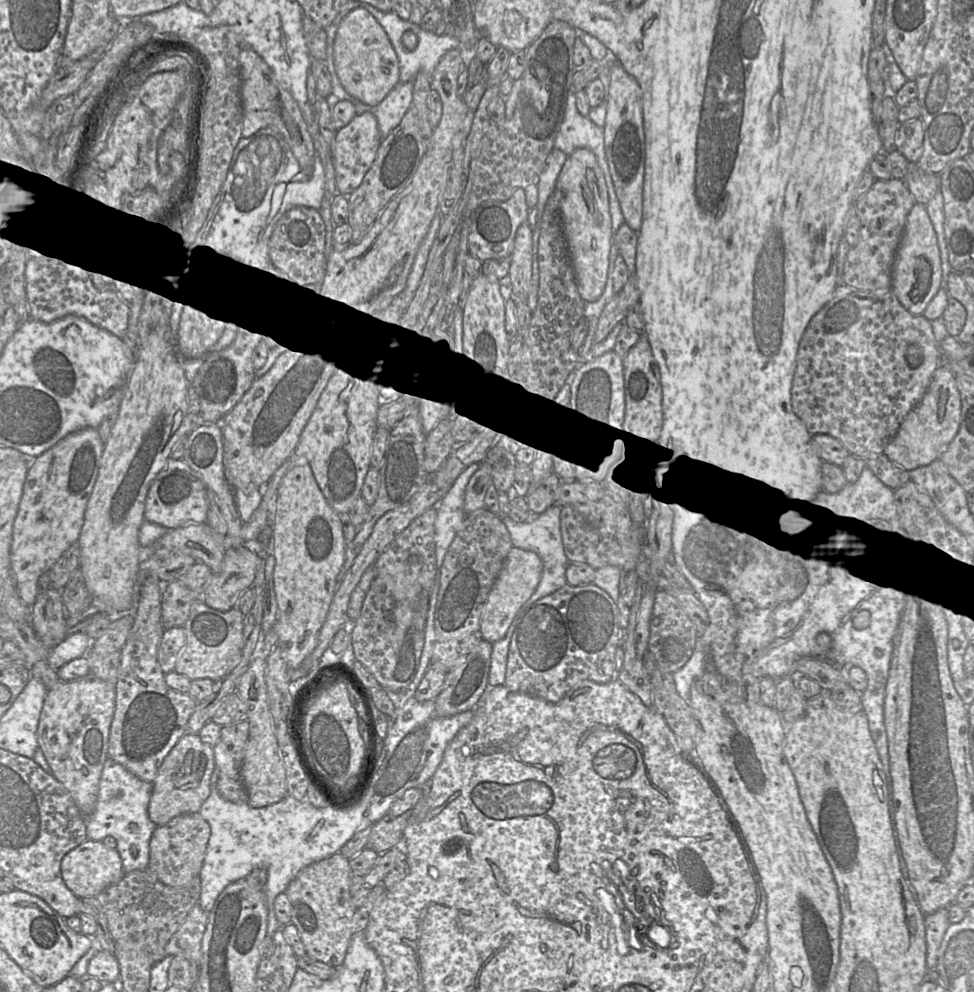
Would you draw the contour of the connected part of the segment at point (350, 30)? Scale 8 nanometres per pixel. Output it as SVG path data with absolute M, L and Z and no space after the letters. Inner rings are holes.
M366 9L351 10L340 21L334 39L334 66L348 94L369 106L378 105L400 82L399 62L383 27Z

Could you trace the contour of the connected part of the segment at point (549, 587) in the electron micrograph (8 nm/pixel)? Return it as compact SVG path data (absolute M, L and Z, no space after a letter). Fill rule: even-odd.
M553 504L530 522L516 522L509 516L500 517L506 526L514 547L535 552L542 560L542 574L540 581L529 600L525 604L533 604L567 584L566 567L568 559L564 553L560 530L560 506Z

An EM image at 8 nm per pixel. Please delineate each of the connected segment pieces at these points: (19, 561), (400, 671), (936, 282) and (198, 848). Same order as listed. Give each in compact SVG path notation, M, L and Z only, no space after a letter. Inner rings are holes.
M88 427L68 435L30 463L13 524L10 547L11 574L16 579L20 599L29 607L36 602L41 575L49 571L61 555L79 539L87 502L98 476L104 445L97 429Z
M377 574L364 599L360 616L351 624L351 641L359 661L385 690L405 690L413 681L422 654L431 592L423 588L417 598L396 602Z
M916 203L907 215L904 232L896 251L891 289L908 312L922 315L941 287L944 287L944 284L937 236L926 205Z
M199 812L180 815L157 826L150 839L148 868L167 886L186 885L199 876L209 837L210 826Z

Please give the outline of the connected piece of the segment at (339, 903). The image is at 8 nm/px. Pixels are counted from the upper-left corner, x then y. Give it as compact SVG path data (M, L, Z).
M339 852L303 868L285 891L292 905L291 923L299 932L307 956L334 968L338 968L344 962L353 937L353 916L357 908L350 894L351 877L349 859Z

